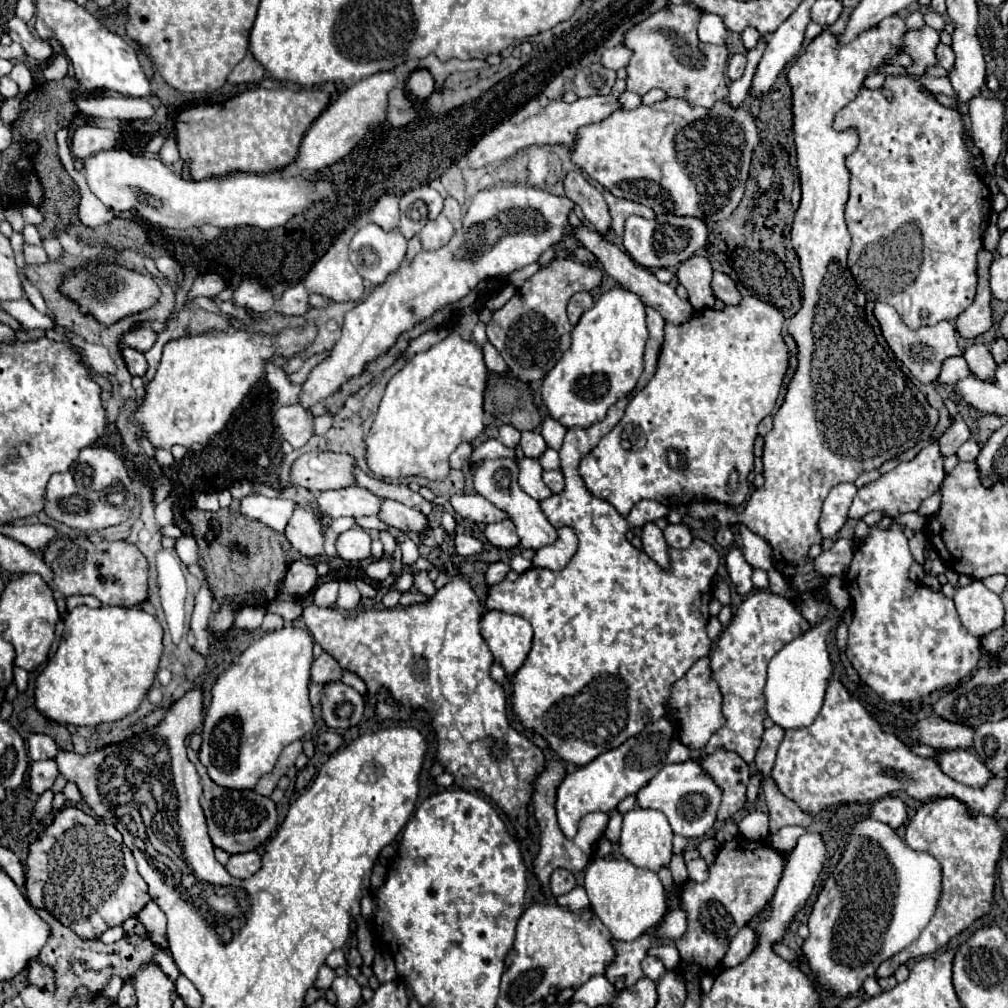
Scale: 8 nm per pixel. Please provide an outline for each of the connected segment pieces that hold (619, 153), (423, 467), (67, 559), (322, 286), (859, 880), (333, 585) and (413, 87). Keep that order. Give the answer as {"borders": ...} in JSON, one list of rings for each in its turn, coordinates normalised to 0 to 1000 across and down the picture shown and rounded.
{"borders":[[[[660,96],[658,100],[652,100],[648,106],[634,104],[634,108],[628,110],[614,108],[594,122],[576,126],[566,156],[572,166],[582,170],[610,195],[632,199],[636,203],[650,207],[652,211],[691,215],[699,221],[709,221],[721,217],[731,207],[739,189],[743,164],[751,142],[751,124],[741,108],[725,106],[719,98],[711,100],[705,108],[699,108],[686,104],[682,98]]],[[[447,328],[438,340],[430,342],[426,348],[414,350],[414,352],[386,378],[386,382],[384,382],[384,386],[382,386],[382,392],[380,392],[380,396],[378,396],[378,400],[376,400],[374,414],[372,414],[370,424],[368,424],[366,432],[364,432],[364,461],[366,461],[366,465],[368,465],[372,471],[376,471],[376,473],[386,473],[386,475],[398,475],[398,473],[406,473],[406,471],[418,471],[418,473],[424,473],[424,475],[441,475],[441,473],[445,471],[445,459],[443,459],[445,449],[451,447],[451,443],[453,443],[455,439],[461,439],[461,438],[465,439],[465,438],[469,438],[469,436],[475,434],[475,432],[479,430],[479,426],[481,426],[481,408],[479,408],[479,390],[481,390],[481,384],[483,384],[483,364],[481,364],[481,358],[479,358],[479,348],[477,348],[477,344],[475,344],[469,336],[461,338],[455,330]]],[[[59,533],[43,549],[45,559],[55,566],[55,582],[63,592],[92,590],[102,600],[132,602],[146,594],[148,586],[148,559],[144,551],[126,537],[70,537]]],[[[354,221],[346,223],[326,245],[326,249],[307,267],[301,281],[309,291],[320,293],[330,299],[356,299],[360,297],[360,277],[346,259],[346,239]]],[[[864,811],[850,814],[842,824],[836,850],[818,874],[803,910],[803,930],[797,936],[797,945],[801,949],[803,961],[814,977],[834,989],[852,983],[856,973],[864,969],[876,953],[880,953],[912,930],[912,926],[926,912],[932,890],[934,858],[926,848],[918,844],[906,844],[878,816],[872,816]]],[[[326,576],[318,579],[311,588],[312,599],[316,602],[328,602],[332,600],[335,592],[336,578]]],[[[414,68],[402,80],[402,88],[404,88],[404,94],[410,100],[420,102],[432,90],[432,78],[430,78],[430,74],[424,68]]]]}

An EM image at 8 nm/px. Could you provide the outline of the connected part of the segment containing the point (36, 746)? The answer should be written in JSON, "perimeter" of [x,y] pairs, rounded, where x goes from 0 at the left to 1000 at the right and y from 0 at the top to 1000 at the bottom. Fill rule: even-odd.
{"perimeter":[[[31,729],[29,733],[29,749],[33,755],[41,755],[41,753],[55,753],[59,747],[57,737],[49,731],[49,729]]]}

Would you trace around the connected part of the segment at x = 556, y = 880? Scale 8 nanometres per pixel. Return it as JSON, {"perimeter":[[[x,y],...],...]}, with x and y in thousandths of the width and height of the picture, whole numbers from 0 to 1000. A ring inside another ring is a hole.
{"perimeter":[[[551,862],[547,866],[547,870],[545,870],[545,882],[547,882],[547,886],[551,890],[564,886],[570,878],[572,878],[570,868],[566,864],[563,864],[563,862]]]}

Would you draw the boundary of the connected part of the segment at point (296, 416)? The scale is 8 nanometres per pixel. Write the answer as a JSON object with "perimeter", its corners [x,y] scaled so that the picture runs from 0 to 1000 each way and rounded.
{"perimeter":[[[297,400],[285,402],[271,408],[271,422],[277,426],[279,434],[291,441],[291,445],[297,445],[309,436],[311,412],[297,404]]]}

